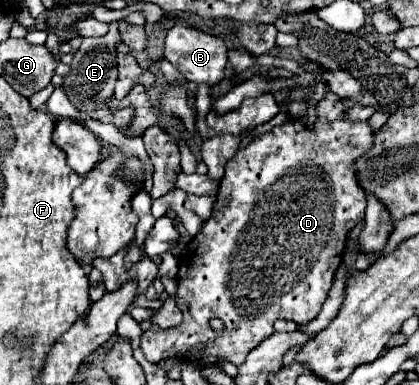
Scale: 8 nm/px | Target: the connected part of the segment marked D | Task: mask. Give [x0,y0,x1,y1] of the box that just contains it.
[141,116,375,368]

